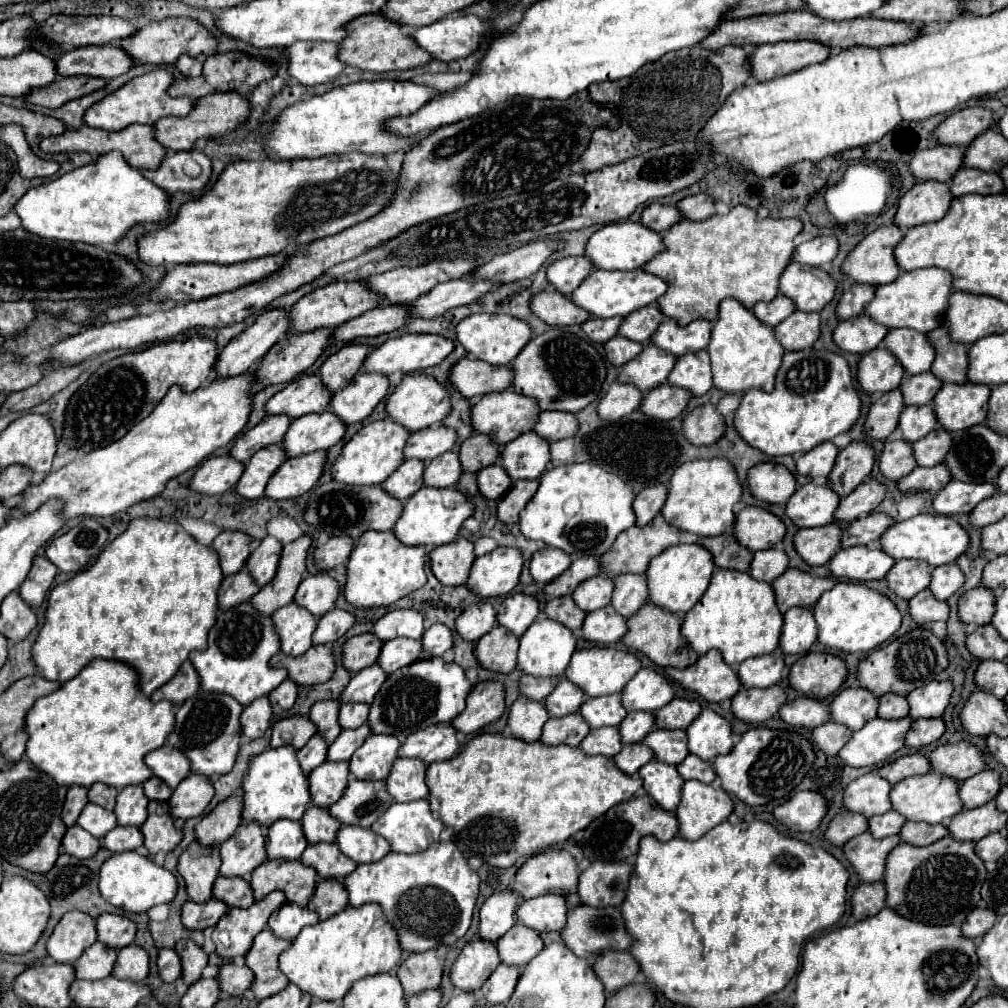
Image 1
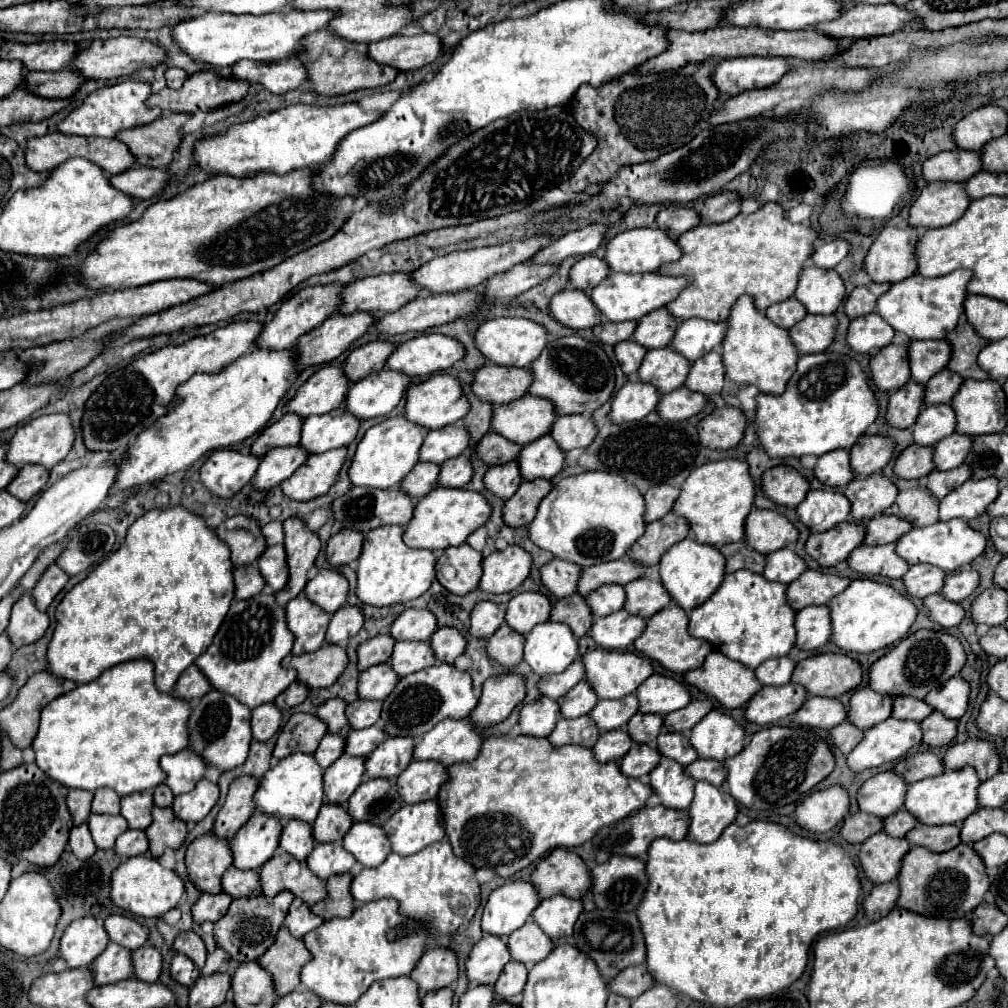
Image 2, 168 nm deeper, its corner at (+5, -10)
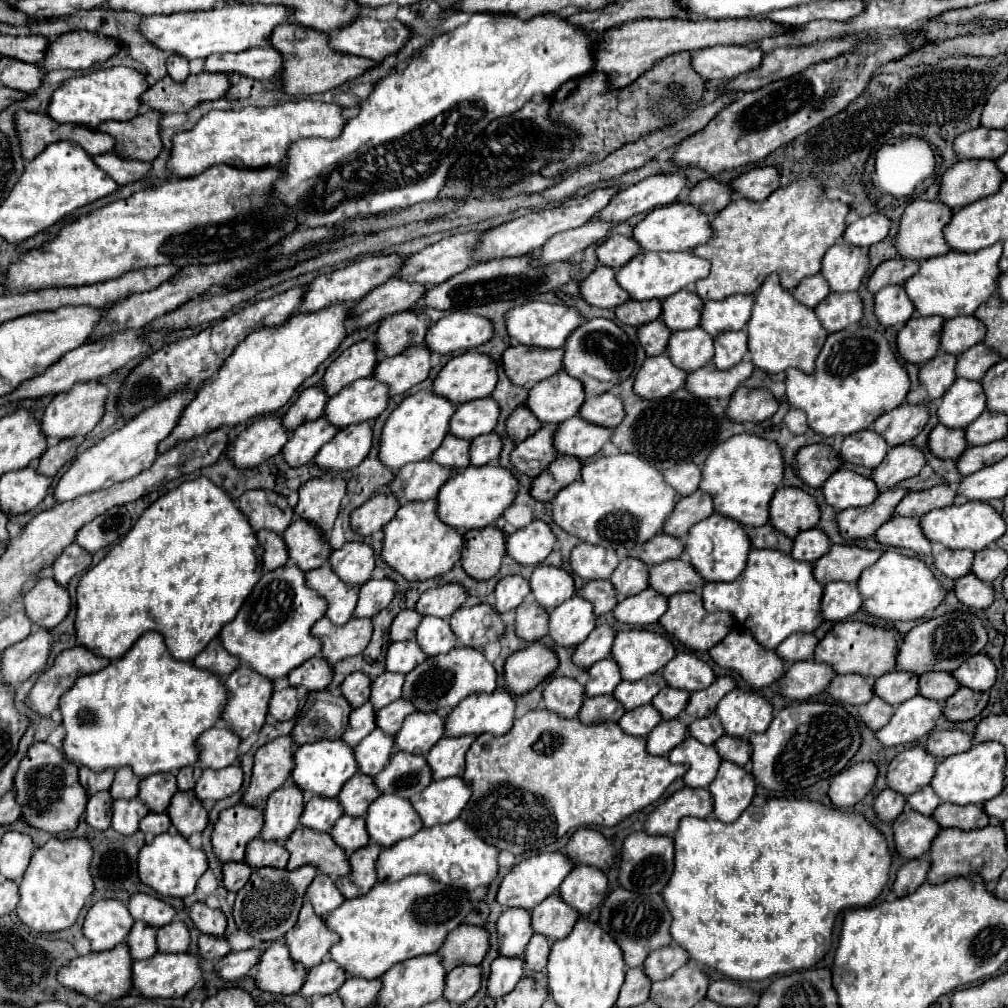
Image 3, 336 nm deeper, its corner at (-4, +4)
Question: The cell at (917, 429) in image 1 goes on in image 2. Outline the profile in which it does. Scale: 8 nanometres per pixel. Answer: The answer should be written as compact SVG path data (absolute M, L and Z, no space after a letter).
M949 403L923 407L917 423L913 425L913 437L917 445L933 445L955 433L955 411Z

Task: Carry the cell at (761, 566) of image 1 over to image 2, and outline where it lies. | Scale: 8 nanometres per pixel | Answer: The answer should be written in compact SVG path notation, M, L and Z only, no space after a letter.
M779 549L767 555L767 565L763 575L769 581L793 583L805 569L807 569L807 563L793 549Z

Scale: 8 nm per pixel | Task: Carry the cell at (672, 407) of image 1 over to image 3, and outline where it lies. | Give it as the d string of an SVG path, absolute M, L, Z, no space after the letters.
M740 361L732 369L718 371L714 365L706 365L702 369L696 369L688 373L684 389L692 393L698 399L712 399L712 397L730 397L736 387L746 381L754 371L754 365L750 361Z

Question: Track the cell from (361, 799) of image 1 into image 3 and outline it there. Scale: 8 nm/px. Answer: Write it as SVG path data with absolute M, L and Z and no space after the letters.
M394 753L390 763L374 777L374 785L380 793L396 793L404 799L412 799L426 785L430 785L430 767L426 759L410 753Z

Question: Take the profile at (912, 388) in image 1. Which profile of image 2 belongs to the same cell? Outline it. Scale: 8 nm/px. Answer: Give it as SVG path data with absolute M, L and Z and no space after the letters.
M949 369L939 371L933 379L927 381L925 405L949 403L953 399L953 395L959 391L961 383L963 383L961 375L953 375L953 371L949 371Z

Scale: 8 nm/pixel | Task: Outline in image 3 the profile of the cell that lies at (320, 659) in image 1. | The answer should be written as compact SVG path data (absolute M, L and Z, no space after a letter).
M326 617L314 623L312 635L322 641L322 657L328 665L336 665L340 659L354 657L366 649L372 635L370 619L350 619L346 625L330 625Z

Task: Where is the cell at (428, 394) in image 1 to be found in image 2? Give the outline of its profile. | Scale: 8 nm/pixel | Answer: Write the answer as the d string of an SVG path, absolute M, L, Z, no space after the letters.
M437 373L425 383L419 383L415 387L409 387L407 391L407 405L405 405L405 417L413 423L429 429L441 429L445 425L461 421L469 413L471 405L467 397L463 395L461 381L449 373Z

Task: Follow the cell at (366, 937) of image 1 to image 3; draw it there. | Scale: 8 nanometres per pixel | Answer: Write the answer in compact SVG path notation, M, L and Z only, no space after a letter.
M410 875L398 883L376 883L370 889L370 893L358 899L346 899L338 909L334 909L334 913L326 915L324 919L326 927L340 935L340 941L330 947L330 959L336 961L346 971L346 975L378 979L394 963L400 963L400 961L406 961L418 955L436 953L440 945L444 943L446 935L462 923L462 919L470 913L470 909L472 905L464 889L438 885L430 881L430 877L426 875Z

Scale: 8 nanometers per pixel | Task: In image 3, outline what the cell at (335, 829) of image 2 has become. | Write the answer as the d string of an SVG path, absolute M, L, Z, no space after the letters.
M356 773L352 779L346 781L342 791L338 793L338 801L344 809L344 815L350 817L362 817L366 815L368 805L378 797L380 793L374 789L372 777L362 777Z

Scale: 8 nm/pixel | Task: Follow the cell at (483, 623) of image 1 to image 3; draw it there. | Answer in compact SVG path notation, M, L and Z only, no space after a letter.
M508 575L508 577L500 579L494 589L494 597L496 597L494 609L498 613L506 613L506 611L516 609L522 603L522 599L530 593L528 587L530 587L528 581L522 579L520 575Z

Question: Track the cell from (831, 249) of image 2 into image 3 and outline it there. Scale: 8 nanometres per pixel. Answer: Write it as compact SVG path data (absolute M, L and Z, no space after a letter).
M872 213L864 219L858 219L856 223L848 225L844 231L844 243L848 245L858 245L858 247L870 247L878 241L882 241L888 235L890 229L890 221L880 215L880 213Z

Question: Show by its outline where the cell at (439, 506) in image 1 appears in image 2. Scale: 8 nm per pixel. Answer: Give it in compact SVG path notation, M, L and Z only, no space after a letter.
M437 487L429 495L417 501L413 519L405 527L405 543L415 549L433 549L441 551L447 547L457 547L465 543L465 539L487 523L491 515L491 505L487 499L471 489L461 487Z

